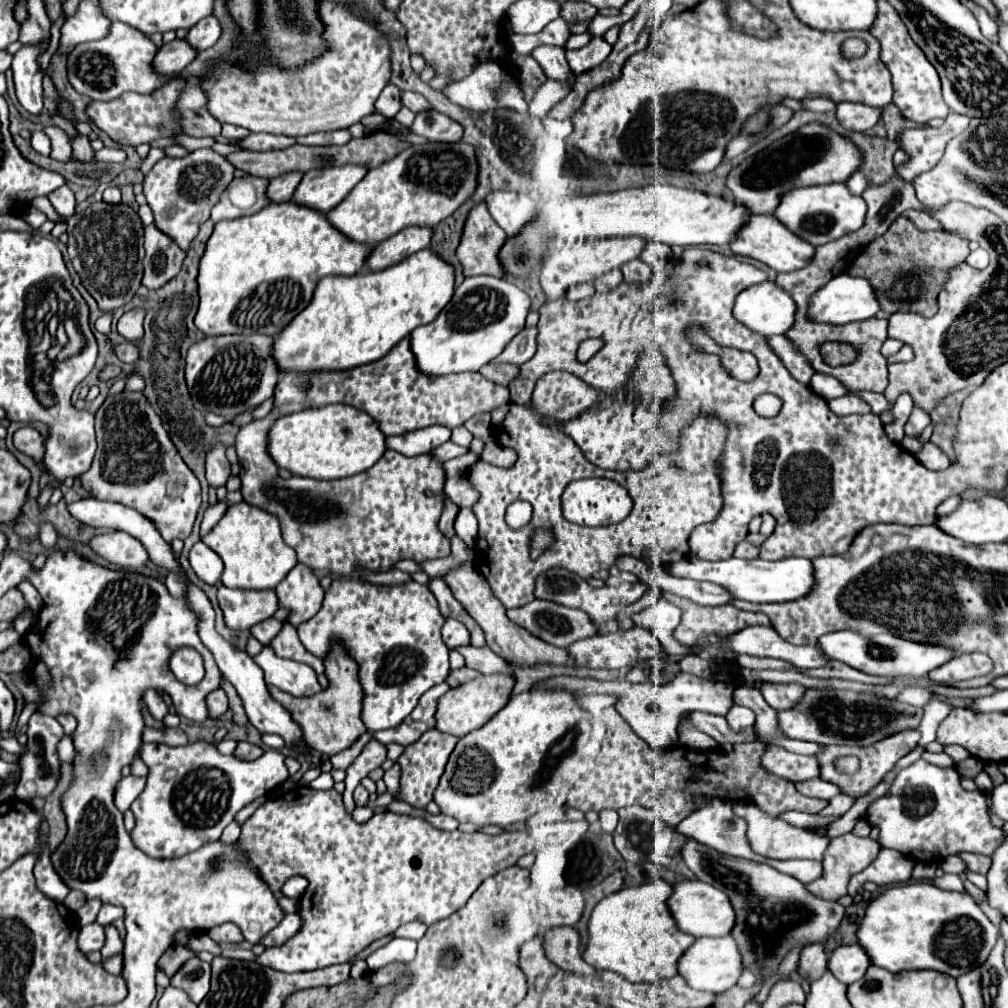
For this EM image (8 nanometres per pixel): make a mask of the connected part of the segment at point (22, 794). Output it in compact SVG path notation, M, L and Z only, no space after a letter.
M32 714L32 718L28 720L28 752L22 756L22 778L16 786L16 798L18 800L26 800L30 802L34 796L48 796L56 782L58 782L58 756L56 756L56 742L58 738L64 734L60 722L52 716L44 716L44 714Z

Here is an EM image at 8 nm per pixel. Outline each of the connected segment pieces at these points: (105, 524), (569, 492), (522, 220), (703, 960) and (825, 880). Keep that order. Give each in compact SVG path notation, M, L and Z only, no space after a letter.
M84 498L84 500L72 502L72 504L68 504L68 510L70 510L70 514L74 518L78 518L80 522L84 522L88 526L94 526L94 528L112 528L112 530L124 530L124 532L128 532L130 536L138 538L144 544L150 560L156 566L166 568L168 572L184 572L182 566L180 566L180 562L172 554L172 546L160 536L156 524L150 518L146 518L144 514L140 514L138 510L134 510L130 506L124 506L124 504L118 504L118 502L104 502L104 500L98 500L98 498Z
M588 478L573 481L562 496L562 514L566 520L584 526L608 526L622 522L633 507L627 490L617 482L606 478Z
M494 190L486 198L488 210L492 218L506 230L506 234L518 234L522 226L534 216L536 204L530 196L522 192L504 192L504 190Z
M722 936L722 938L698 938L678 960L678 974L686 980L686 984L694 990L702 992L724 992L732 988L742 974L742 962L738 948L734 946L734 938Z
M848 832L844 836L832 838L824 854L824 874L822 878L806 884L812 894L818 894L826 900L838 900L846 896L848 880L864 870L878 854L880 844L872 838L858 838Z

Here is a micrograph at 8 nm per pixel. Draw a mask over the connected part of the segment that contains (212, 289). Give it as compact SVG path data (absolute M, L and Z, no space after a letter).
M294 202L268 204L258 214L242 216L230 222L218 222L206 244L198 268L198 312L194 324L206 336L222 334L264 334L276 336L312 298L314 286L324 276L352 276L364 268L368 256L366 244L356 244L342 236L322 212Z

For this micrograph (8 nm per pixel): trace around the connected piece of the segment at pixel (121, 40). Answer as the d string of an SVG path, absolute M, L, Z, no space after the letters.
M112 22L110 32L106 38L98 42L78 44L72 52L66 56L68 64L68 80L72 88L92 100L114 100L124 92L138 92L138 94L150 94L164 82L176 78L174 76L160 76L152 70L152 58L156 54L156 46L152 40L142 34L140 30L124 24L124 22Z

